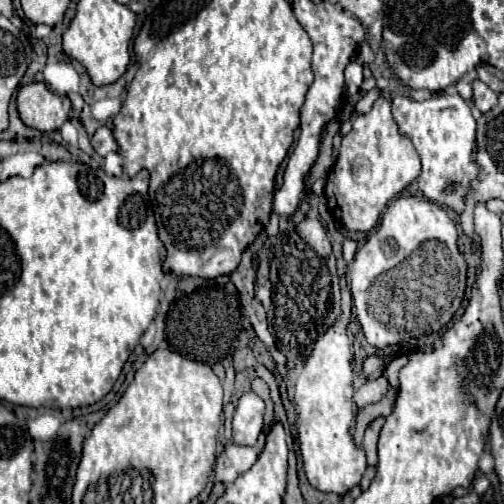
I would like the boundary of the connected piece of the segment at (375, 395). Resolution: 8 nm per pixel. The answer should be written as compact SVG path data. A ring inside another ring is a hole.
M381 375L379 379L373 379L373 381L363 383L355 391L355 403L357 403L357 407L365 407L369 403L379 401L387 393L387 387L389 387L389 383L387 383L387 377L385 375Z

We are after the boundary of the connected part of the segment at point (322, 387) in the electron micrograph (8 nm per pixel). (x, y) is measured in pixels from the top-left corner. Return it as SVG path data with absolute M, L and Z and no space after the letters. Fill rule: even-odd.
M333 325L321 335L307 359L303 373L295 387L297 405L297 431L299 449L305 465L309 483L325 493L345 495L349 489L359 485L367 461L365 451L355 445L351 427L355 423L353 415L353 371L351 371L351 349L347 333L343 327Z

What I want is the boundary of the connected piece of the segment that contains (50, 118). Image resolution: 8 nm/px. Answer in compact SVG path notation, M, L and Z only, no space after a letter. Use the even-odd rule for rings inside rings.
M29 83L17 93L17 109L27 127L55 131L69 119L71 101L65 95L53 93L45 83Z

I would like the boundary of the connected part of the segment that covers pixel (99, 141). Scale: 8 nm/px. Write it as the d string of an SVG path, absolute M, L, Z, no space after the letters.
M103 125L103 127L99 127L99 129L95 131L95 135L93 135L93 139L91 139L91 145L93 145L93 149L95 149L99 155L103 155L103 157L105 157L107 153L119 149L119 145L117 145L117 141L115 141L115 137L113 137L113 131L111 131L107 125Z

